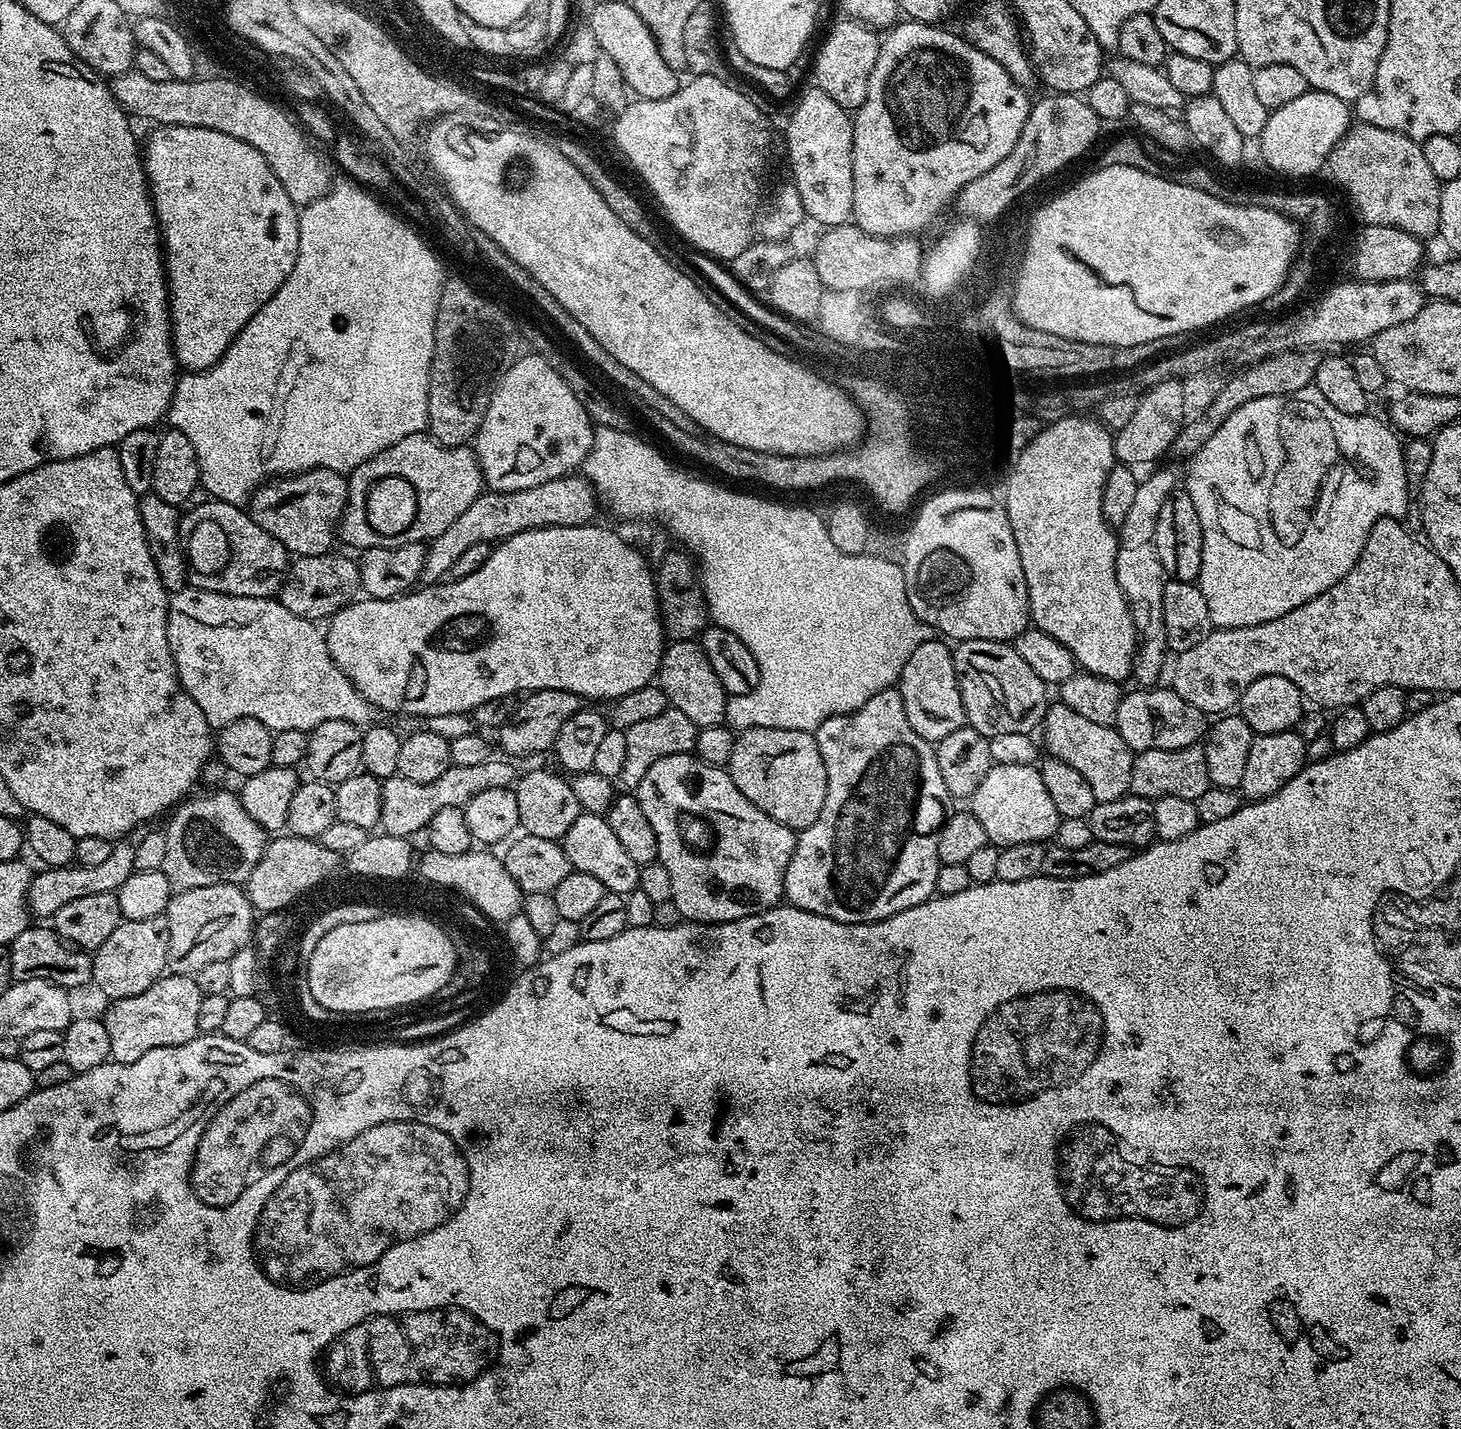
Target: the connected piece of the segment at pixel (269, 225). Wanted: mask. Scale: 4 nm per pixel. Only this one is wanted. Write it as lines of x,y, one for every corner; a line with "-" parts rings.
170,124
167,126
156,126
151,130
153,132
148,136
148,144
146,140
146,143
143,145
142,155
144,157
144,172
148,175
148,186
152,194
152,208
156,212
156,219
160,225
160,235
162,237
162,259
168,278
168,299
170,301
170,315
172,317
172,346
176,349
176,363
181,369
190,372
204,372
206,369
212,368
222,359
226,354
226,350
234,342
234,338
246,326
246,322
250,322
250,318
254,318
254,314
258,314
258,310
262,306
266,306
266,302
270,302
270,298
274,298
274,294
278,294
282,282
286,282
286,278
290,278
290,270
294,270
294,262
298,258
300,213
297,204
290,202
290,194
286,194
286,189
282,187
282,182
278,182
274,170
270,170
270,166
266,162
264,155
258,150
254,150
254,146
250,146
246,142
238,142
238,138
230,138
230,134
222,134
218,130
206,130
198,126
178,126
177,124

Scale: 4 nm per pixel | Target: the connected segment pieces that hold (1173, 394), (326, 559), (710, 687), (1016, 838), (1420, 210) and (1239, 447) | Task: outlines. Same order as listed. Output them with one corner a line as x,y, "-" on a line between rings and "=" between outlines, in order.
1179,379
1166,380
1139,397
1139,407
1126,421
1126,426
1115,429
1112,445
1119,463
1129,466
1136,464
1155,465
1159,456
1168,456
1175,436
1186,423
1182,398
1183,386
=
333,550
317,556
297,556
291,561
284,585
280,588
278,599
290,614
313,622
327,621
339,608
344,608
357,599
360,587
360,566
355,559
339,556
=
673,640
665,647
658,683
669,705
682,710
682,714
686,714
686,718
690,718
697,729
725,723
724,715
730,697
724,691
722,682
718,682
718,674
714,674
714,669
710,667
710,658
706,658
702,646
696,640
=
993,764
992,769
982,778
982,786
974,790
970,798
970,810
978,822
982,822
982,830
986,830
988,843
997,848
1018,846
1022,842
1044,844
1055,837
1062,817
1054,810
1054,802
1042,782
1039,767
1002,766
=
1357,123
1336,144
1328,156
1326,172
1348,195
1364,224
1394,226
1414,234
1420,241
1435,237
1440,230
1442,181
1434,178
1422,154
1422,143
1398,134
1398,130
1382,130
1382,126
=
1309,386
1289,396
1254,398
1254,402
1238,406
1238,410
1218,426
1214,436
1191,458
1186,491
1190,494
1190,502
1194,502
1194,510
1198,510
1198,522
1202,522
1202,566
1198,586
1202,590
1202,598
1206,598
1213,629
1258,626
1262,622
1274,622
1274,618
1282,618
1282,614
1290,614
1290,610
1298,610
1298,606
1310,602
1310,598
1318,598
1318,594
1330,590
1334,582
1342,582
1342,578
1350,574
1376,523
1387,516
1402,518
1408,513
1404,444
1401,437
1385,424
1375,420
1372,414
1342,414
1342,410
1334,410
1334,406
1322,398
1317,388

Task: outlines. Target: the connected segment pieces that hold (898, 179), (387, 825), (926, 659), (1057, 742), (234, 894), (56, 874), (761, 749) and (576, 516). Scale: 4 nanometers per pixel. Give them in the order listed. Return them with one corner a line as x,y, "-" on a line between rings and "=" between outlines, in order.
897,22
883,33
880,42
880,53
878,54
878,62
874,62
874,70
870,74
870,86
866,94
866,102
862,102
860,108
855,109
854,119
852,121
852,169
854,170
854,206
852,207
852,220
866,234
871,236
886,236
895,238
897,236
912,236
920,234
924,227
943,210
947,204
951,205
956,197
960,195
960,191
970,182
974,182
974,178
978,178
982,174
986,174
986,170
990,170
990,166
998,166
998,162
1002,162
1002,158
1006,158
1010,154
1010,150
1014,150
1014,146
1018,142
1018,134
1022,134
1022,126
1028,117
1028,109
1030,107
1030,99
1021,85
1014,82
1014,78
1010,78
1010,74
1006,74
1006,70
1002,70
1002,66
998,66
998,62
994,62
994,58
990,58
990,54
982,54
982,50
978,50
963,35
947,32
944,26
934,24
918,24
915,22
=
493,758
486,762
478,762
475,766
458,766
451,763
442,774
442,778
434,778
434,782
410,782
410,778
402,778
399,774
391,776
382,784
382,814
379,827
387,835
415,837
415,832
427,829
430,818
438,814
438,810
446,810
446,806
463,808
470,798
482,794
482,790
498,790
512,788
518,779
518,771
511,759
=
940,638
927,640
918,646
902,667
898,681
902,706
906,706
906,718
910,718
910,726
919,736
933,742
946,738
946,734
966,724
962,694
958,690
958,678
954,670
953,649
947,646
=
1059,702
1049,703
1048,712
1044,715
1042,733
1044,744
1048,747
1047,755
1054,760
1066,762
1066,766
1074,766
1086,782
1090,782
1090,790
1094,790
1097,804
1114,802
1114,798
1129,795
1130,770
1134,770
1134,753
1110,724
1099,724
1082,718
1082,714
1070,710
1070,706
=
215,884
214,886
198,886
194,890
186,890
173,895
168,904
168,966
167,971
174,976
195,977
198,970
208,964
228,960
238,950
249,947
254,940
254,929
258,916
248,901
247,891
239,884
=
132,829
112,846
110,858
105,858
98,866
69,866
66,868
44,868
32,877
32,885
28,887
28,910
33,917
51,918
66,902
74,902
74,898
86,898
89,894
106,894
114,892
130,878
134,871
134,854
138,850
138,842
142,842
145,829
=
745,728
739,733
734,742
734,754
730,754
730,762
726,766
726,771
758,806
774,822
782,822
782,826
793,830
803,830
811,826
814,818
822,814
822,802
826,802
826,762
822,762
822,750
818,750
818,742
812,732
803,732
802,730
782,730
781,728
=
583,474
559,476
550,482
542,482
542,486
530,486
526,490
485,490
478,498
474,498
474,502
470,502
470,507
461,516
454,518
451,526
446,526
446,530
442,530
442,534
438,534
438,538
427,545
420,580
425,585
443,581
451,573
454,562
458,562
459,556
470,546
495,546
501,540
509,540
514,534
535,528
593,523
597,519
596,504
596,487

